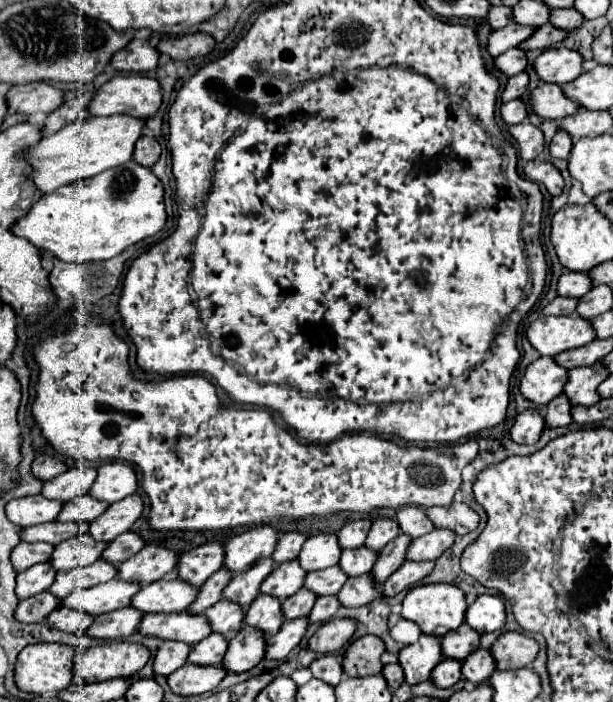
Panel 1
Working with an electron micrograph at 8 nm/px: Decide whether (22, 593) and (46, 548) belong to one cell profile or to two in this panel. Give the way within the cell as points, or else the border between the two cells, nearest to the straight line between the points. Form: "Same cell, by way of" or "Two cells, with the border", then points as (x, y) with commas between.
Two cells, with the border (18, 572), (26, 571), (27, 569), (29, 569), (29, 567), (35, 566), (37, 563), (49, 562)

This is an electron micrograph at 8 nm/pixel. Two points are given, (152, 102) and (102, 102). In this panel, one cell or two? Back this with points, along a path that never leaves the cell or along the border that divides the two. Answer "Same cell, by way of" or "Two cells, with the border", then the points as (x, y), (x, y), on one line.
Same cell, by way of (152, 103)

